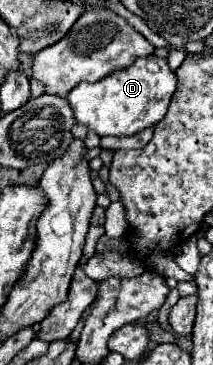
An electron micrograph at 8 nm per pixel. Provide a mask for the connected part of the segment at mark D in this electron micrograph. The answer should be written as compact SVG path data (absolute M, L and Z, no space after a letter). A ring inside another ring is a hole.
M155 55L137 58L131 66L111 72L99 82L81 82L69 94L69 106L77 122L87 124L99 136L133 136L149 126L155 126L167 112L177 78L171 72L167 59Z

